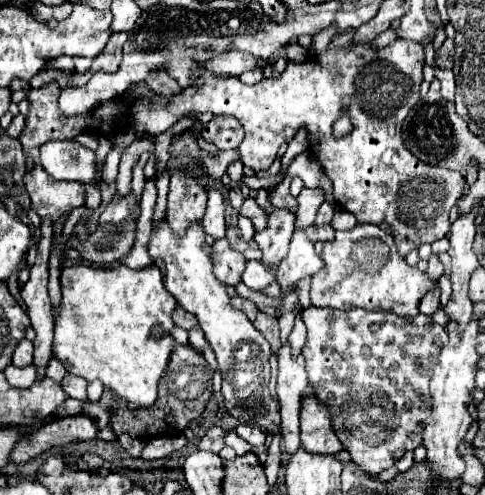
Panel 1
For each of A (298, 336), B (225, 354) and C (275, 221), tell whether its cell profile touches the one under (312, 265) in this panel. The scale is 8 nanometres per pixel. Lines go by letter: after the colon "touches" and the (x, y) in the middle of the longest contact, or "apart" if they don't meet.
A: apart
B: apart
C: touches (288, 249)

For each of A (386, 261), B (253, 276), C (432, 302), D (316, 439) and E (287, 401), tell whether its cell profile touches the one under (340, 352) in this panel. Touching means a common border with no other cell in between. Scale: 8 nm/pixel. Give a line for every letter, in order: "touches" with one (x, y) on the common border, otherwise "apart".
A: touches (364, 309)
B: apart
C: touches (424, 313)
D: touches (332, 426)
E: touches (306, 371)

